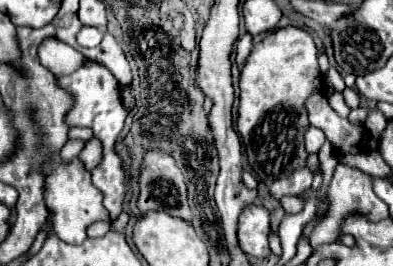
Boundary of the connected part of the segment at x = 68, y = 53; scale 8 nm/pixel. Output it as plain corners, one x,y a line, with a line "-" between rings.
47,38
39,46
39,58
41,58
43,66
47,66
49,70
53,70
59,76
71,74
73,70
79,69
87,60
81,52
63,44
57,38

